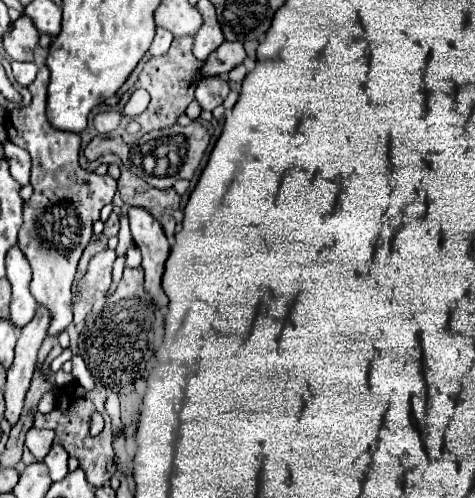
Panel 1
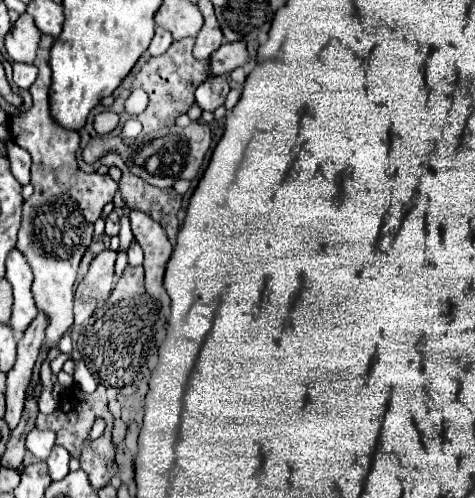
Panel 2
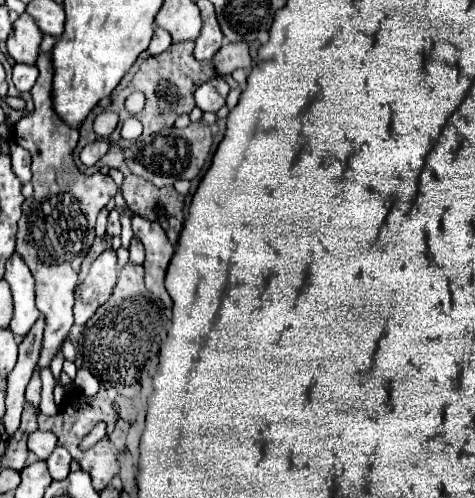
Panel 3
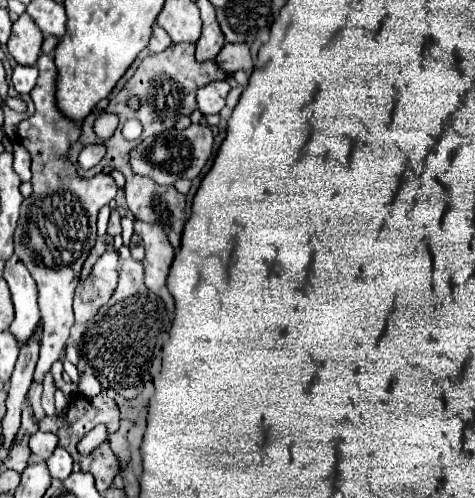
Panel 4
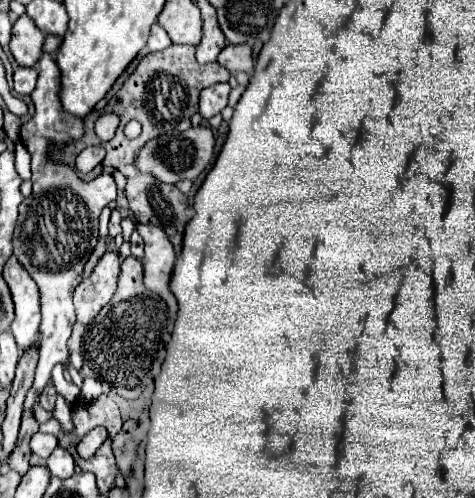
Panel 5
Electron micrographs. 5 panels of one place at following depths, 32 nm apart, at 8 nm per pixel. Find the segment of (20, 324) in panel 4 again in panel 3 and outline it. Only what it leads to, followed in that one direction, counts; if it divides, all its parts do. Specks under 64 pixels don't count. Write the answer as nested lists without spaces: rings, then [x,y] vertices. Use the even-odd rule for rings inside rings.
[[[16,252],[6,262],[4,280],[10,284],[10,290],[14,296],[14,318],[10,322],[10,330],[20,338],[24,338],[34,326],[34,322],[38,320],[40,312],[34,304],[34,296],[36,296],[34,278],[28,272],[28,266],[24,264],[24,260],[16,256]]]

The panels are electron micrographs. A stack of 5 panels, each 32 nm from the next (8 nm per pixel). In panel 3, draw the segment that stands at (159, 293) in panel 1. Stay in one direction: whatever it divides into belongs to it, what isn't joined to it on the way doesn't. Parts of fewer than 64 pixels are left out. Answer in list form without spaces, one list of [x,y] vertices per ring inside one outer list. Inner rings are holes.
[[[134,216],[132,218],[132,228],[134,228],[134,234],[142,240],[142,244],[146,248],[146,260],[144,260],[146,288],[154,296],[160,296],[166,310],[170,312],[172,310],[172,298],[164,288],[164,276],[166,276],[168,264],[172,260],[174,248],[168,242],[166,232],[156,222],[148,222],[140,216]]]

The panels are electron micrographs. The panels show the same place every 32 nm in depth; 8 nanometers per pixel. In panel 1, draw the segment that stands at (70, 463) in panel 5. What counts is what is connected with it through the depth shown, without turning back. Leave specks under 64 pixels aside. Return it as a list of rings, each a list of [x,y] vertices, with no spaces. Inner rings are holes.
[[[58,444],[52,446],[50,454],[44,458],[48,470],[50,470],[50,478],[54,482],[62,480],[68,474],[68,452],[64,448],[60,448]]]

